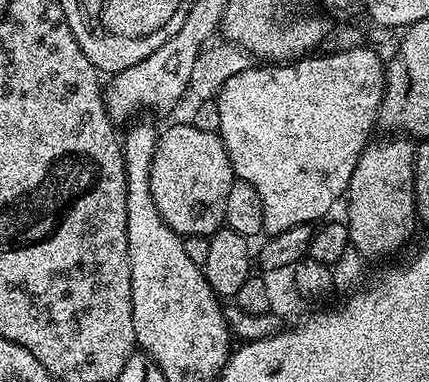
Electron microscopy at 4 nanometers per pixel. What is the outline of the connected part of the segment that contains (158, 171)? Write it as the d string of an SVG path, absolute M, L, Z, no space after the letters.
M190 122L172 124L165 132L159 133L150 166L150 194L164 221L182 238L210 237L221 228L226 214L226 194L230 194L233 179L234 173L226 154L226 146L217 133L198 130Z

